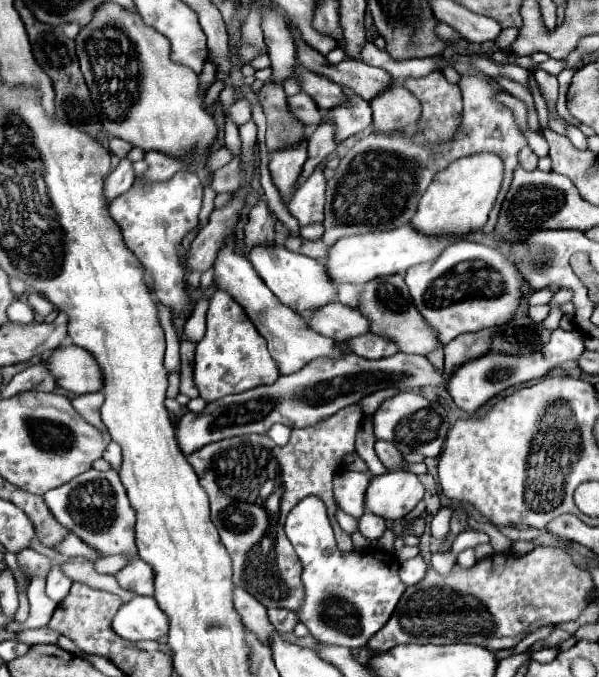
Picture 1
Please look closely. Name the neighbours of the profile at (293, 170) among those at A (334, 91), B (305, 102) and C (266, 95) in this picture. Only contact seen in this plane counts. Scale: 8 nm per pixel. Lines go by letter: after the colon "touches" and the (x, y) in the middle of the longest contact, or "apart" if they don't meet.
A: apart
B: apart
C: touches (287, 146)

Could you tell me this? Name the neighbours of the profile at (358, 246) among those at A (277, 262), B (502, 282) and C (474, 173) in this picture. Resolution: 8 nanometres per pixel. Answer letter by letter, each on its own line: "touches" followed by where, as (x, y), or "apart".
A: touches (328, 277)
B: touches (429, 260)
C: touches (425, 236)

